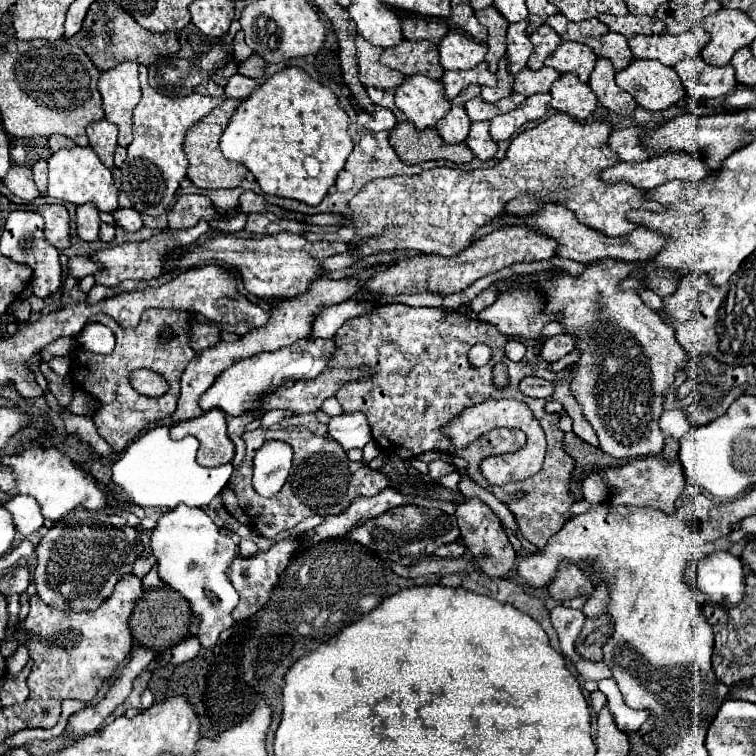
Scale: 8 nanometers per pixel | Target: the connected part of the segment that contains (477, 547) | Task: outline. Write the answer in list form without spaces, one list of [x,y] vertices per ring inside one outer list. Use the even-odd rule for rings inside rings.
[[[468,498],[456,508],[456,518],[460,526],[460,536],[464,546],[472,552],[474,560],[480,564],[482,572],[490,578],[504,578],[516,564],[516,552],[508,540],[502,520],[486,506],[480,498]]]

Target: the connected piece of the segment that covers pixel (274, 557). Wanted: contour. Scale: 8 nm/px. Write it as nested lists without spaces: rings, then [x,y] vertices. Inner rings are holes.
[[[296,536],[284,538],[284,540],[276,542],[272,548],[268,548],[266,552],[258,550],[258,554],[254,554],[254,556],[250,556],[250,558],[242,558],[240,554],[236,556],[236,560],[234,560],[234,562],[230,564],[230,568],[228,568],[228,578],[232,580],[234,588],[236,588],[238,594],[240,594],[240,602],[238,602],[238,606],[236,606],[234,612],[232,612],[232,618],[234,618],[234,620],[250,618],[250,616],[256,614],[260,608],[266,606],[266,602],[268,602],[270,594],[272,594],[272,588],[274,588],[274,584],[278,582],[278,574],[284,572],[284,568],[288,566],[290,558],[292,558],[292,556],[296,554],[296,550],[302,546],[302,540],[304,540],[304,538],[306,538],[306,536],[302,536],[302,538],[296,538]]]

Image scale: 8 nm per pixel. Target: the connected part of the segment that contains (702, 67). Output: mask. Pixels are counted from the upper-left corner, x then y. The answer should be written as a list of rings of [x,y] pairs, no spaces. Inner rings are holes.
[[[700,56],[686,58],[674,66],[678,72],[686,96],[692,100],[702,98],[718,98],[736,88],[734,68],[730,64],[726,66],[712,66],[706,64]]]

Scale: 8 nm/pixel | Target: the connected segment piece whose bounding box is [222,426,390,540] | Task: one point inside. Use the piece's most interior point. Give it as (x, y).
(323, 481)

